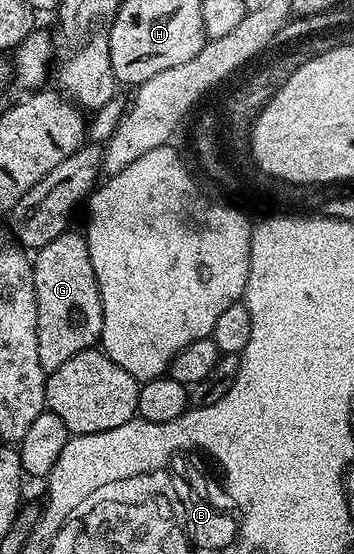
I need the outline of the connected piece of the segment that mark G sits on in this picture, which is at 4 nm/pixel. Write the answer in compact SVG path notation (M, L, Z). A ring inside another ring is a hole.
M67 232L56 236L56 240L52 240L52 244L44 244L44 248L33 255L32 261L34 264L34 283L36 284L36 312L38 313L36 316L36 348L40 352L42 369L49 372L60 368L60 364L64 364L64 360L72 360L72 356L99 345L102 337L102 297L96 280L96 272L92 268L88 244L81 233L73 234L73 232Z

